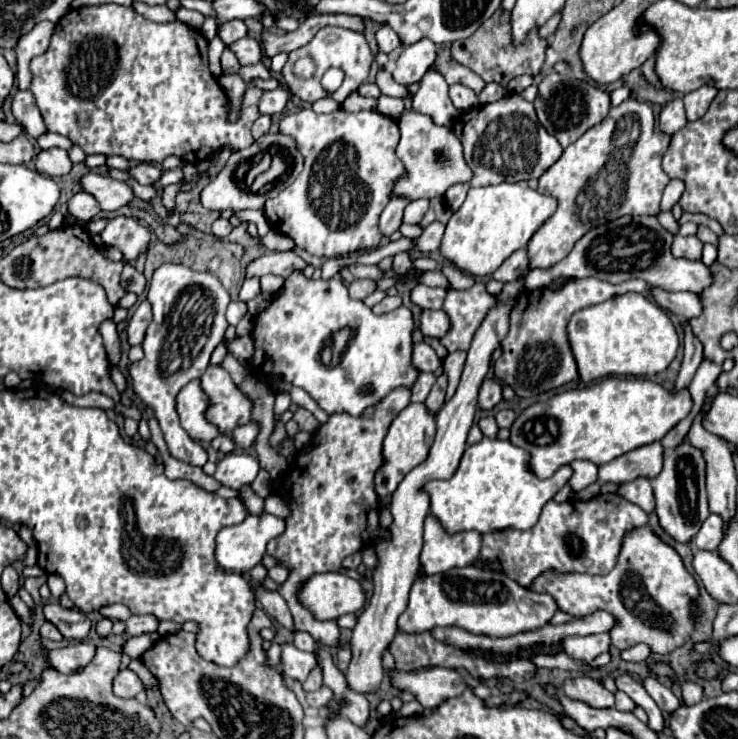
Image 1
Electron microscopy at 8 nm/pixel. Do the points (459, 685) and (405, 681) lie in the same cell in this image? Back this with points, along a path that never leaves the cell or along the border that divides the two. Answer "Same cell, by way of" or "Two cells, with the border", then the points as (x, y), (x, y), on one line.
Same cell, by way of (432, 689)

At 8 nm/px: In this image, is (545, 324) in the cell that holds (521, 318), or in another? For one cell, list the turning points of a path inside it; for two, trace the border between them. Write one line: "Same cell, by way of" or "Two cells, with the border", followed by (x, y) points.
Same cell, by way of (535, 317)

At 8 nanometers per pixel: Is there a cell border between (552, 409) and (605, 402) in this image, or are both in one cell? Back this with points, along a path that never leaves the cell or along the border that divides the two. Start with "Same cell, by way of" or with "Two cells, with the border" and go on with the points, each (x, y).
Same cell, by way of (579, 400)

